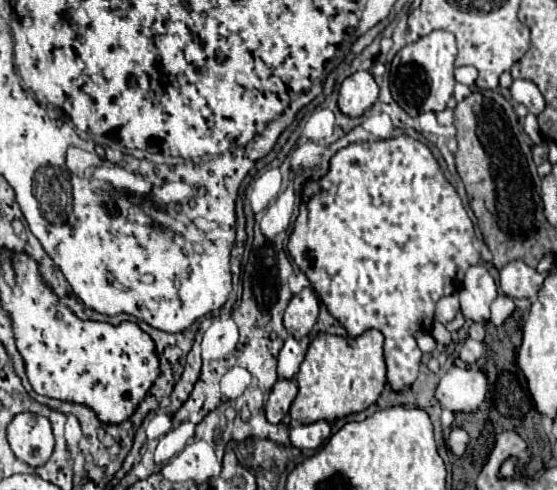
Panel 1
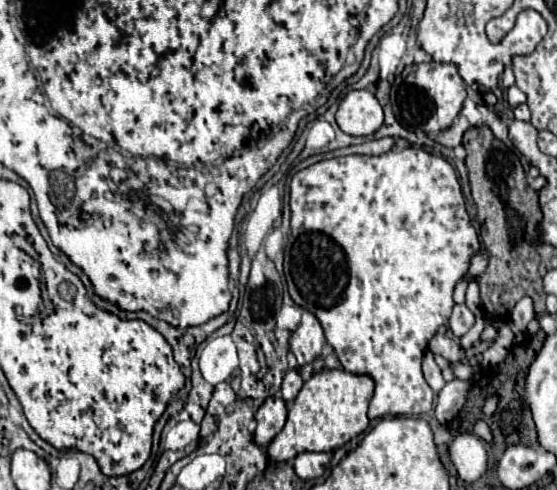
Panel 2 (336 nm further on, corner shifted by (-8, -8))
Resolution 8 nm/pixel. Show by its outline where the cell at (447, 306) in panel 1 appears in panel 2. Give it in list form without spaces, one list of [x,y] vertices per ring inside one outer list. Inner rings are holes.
[[[456,304],[450,316],[450,330],[456,338],[464,336],[474,326],[474,314],[468,310],[466,304]]]

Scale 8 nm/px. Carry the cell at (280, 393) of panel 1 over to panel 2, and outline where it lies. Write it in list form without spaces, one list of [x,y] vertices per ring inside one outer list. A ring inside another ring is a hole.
[[[268,398],[256,412],[256,432],[254,432],[254,442],[258,446],[268,446],[268,442],[272,442],[272,438],[284,428],[286,422],[286,402],[282,398]]]

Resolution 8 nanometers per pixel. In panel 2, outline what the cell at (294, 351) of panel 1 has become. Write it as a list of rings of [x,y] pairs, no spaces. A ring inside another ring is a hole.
[[[288,370],[286,372],[286,376],[284,376],[284,382],[282,382],[282,400],[286,402],[286,404],[290,404],[296,396],[298,396],[298,392],[300,392],[300,388],[302,388],[302,378],[300,378],[300,374],[296,372],[296,370]]]

